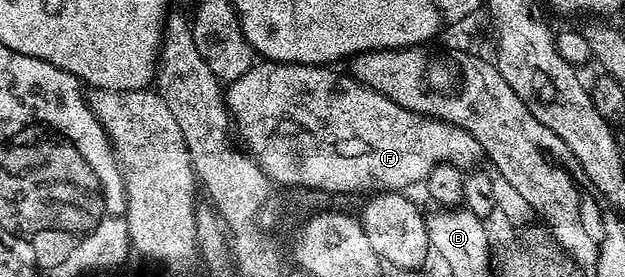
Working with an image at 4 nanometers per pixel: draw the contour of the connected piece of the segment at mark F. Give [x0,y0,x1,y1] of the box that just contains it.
[226,60,484,195]

